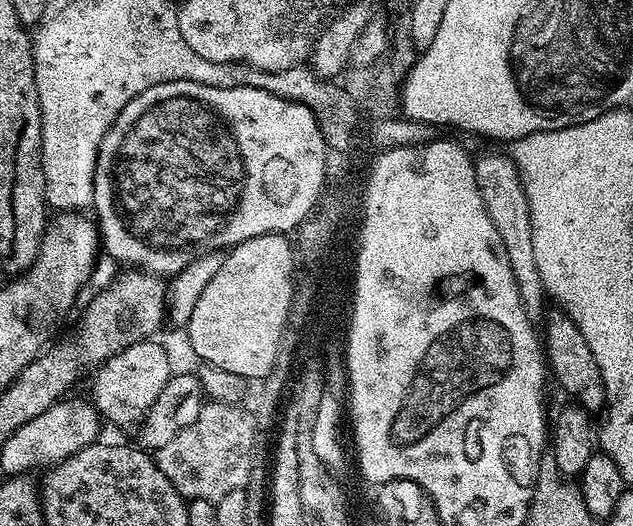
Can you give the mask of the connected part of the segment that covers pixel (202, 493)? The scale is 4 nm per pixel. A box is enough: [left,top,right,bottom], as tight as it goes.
[154,401,258,503]

